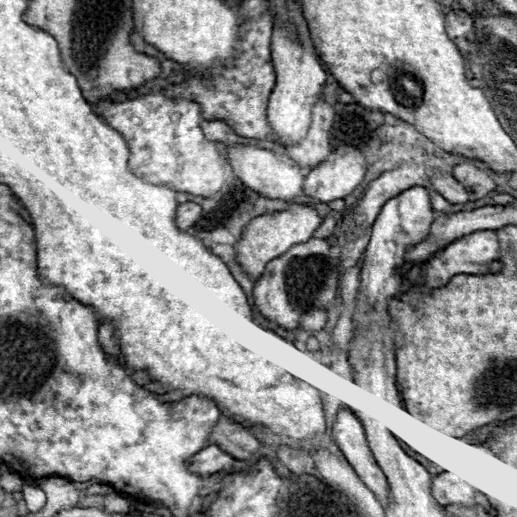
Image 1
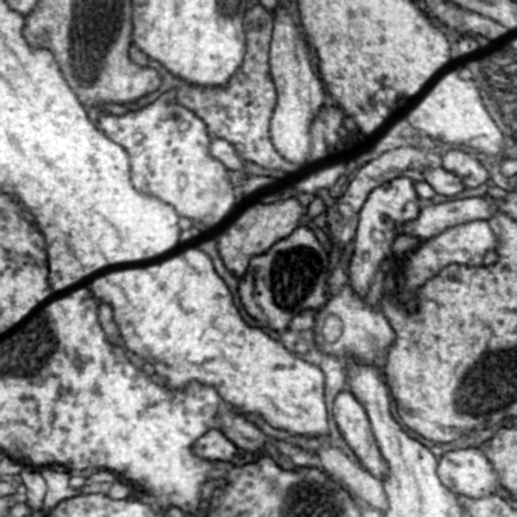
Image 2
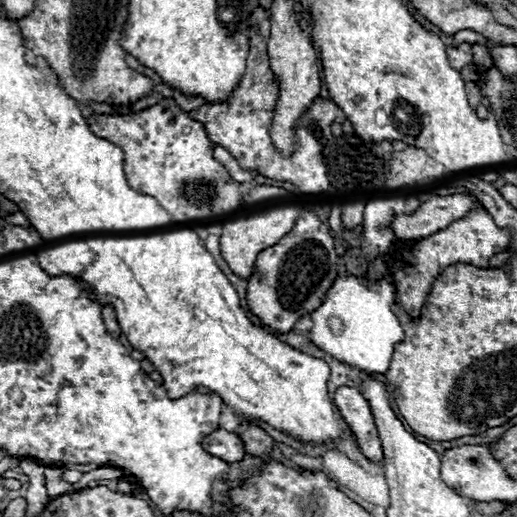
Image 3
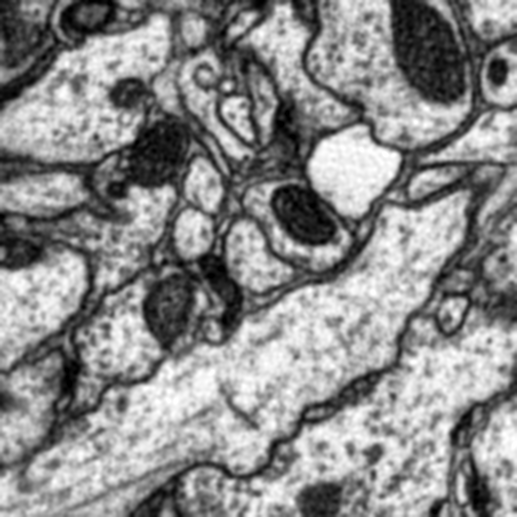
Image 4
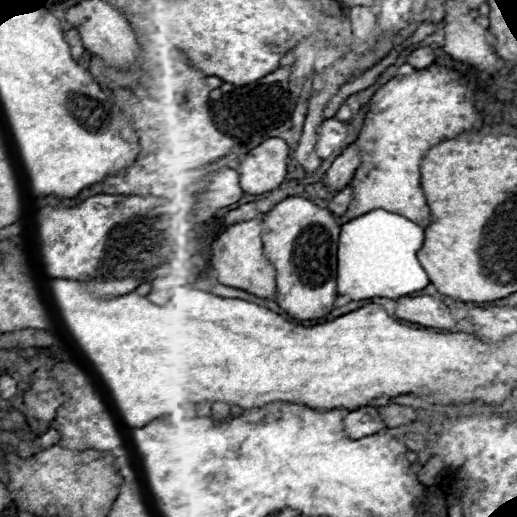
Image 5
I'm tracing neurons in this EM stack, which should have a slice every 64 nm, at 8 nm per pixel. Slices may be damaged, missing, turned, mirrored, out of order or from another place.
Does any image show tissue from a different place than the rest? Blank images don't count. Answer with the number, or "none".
none

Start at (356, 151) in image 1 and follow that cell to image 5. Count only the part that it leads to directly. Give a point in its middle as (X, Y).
(264, 168)

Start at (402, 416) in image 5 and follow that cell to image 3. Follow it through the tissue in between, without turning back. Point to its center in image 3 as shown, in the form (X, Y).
(257, 442)

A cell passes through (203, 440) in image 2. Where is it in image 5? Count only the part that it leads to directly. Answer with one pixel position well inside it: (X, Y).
(365, 421)

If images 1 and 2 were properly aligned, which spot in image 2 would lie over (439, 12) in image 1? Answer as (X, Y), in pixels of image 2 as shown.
(442, 34)

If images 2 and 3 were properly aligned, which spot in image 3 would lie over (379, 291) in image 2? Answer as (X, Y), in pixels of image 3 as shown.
(383, 289)

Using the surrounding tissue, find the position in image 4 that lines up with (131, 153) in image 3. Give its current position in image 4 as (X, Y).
(119, 371)

